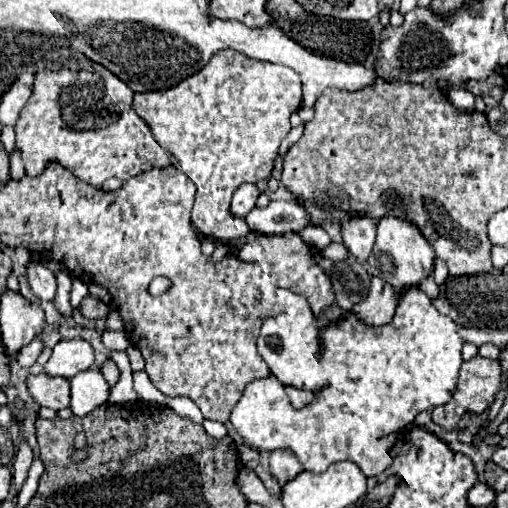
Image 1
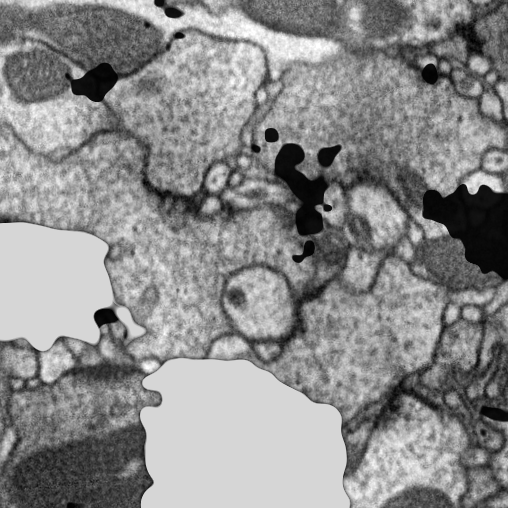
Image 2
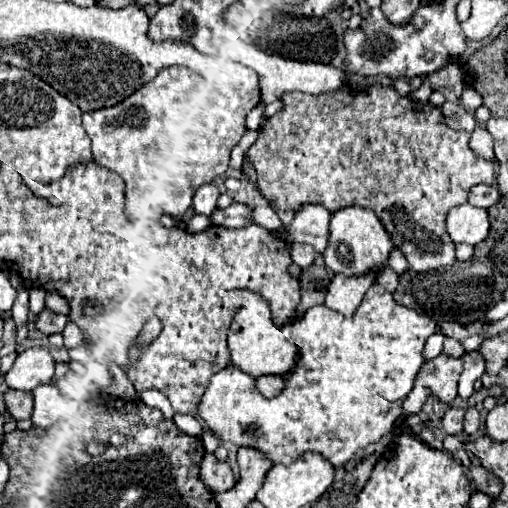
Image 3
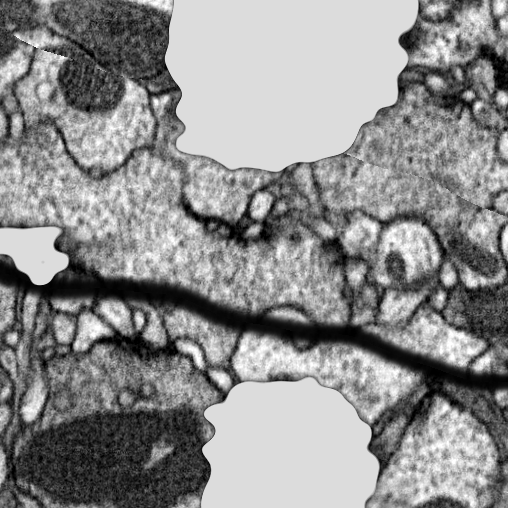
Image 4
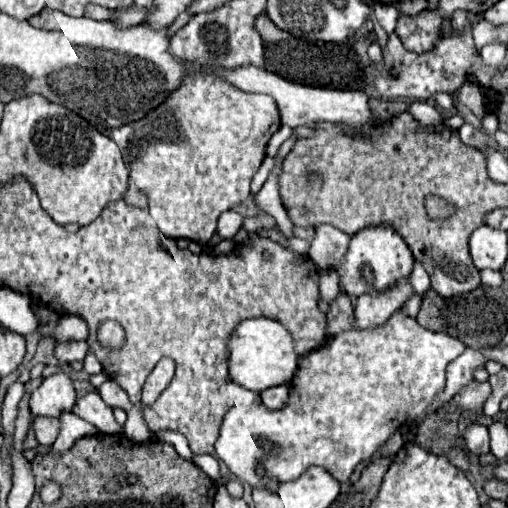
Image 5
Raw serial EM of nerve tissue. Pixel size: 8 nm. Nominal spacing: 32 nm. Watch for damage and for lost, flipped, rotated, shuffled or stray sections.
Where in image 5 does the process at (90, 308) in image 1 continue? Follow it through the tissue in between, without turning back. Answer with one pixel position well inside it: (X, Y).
(68, 353)

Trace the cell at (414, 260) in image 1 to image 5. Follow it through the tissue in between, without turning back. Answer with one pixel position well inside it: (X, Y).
(376, 256)

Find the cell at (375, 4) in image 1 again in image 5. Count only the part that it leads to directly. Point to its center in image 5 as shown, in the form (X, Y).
(315, 10)

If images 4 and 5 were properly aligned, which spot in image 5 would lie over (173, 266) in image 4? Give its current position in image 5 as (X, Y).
(157, 304)

